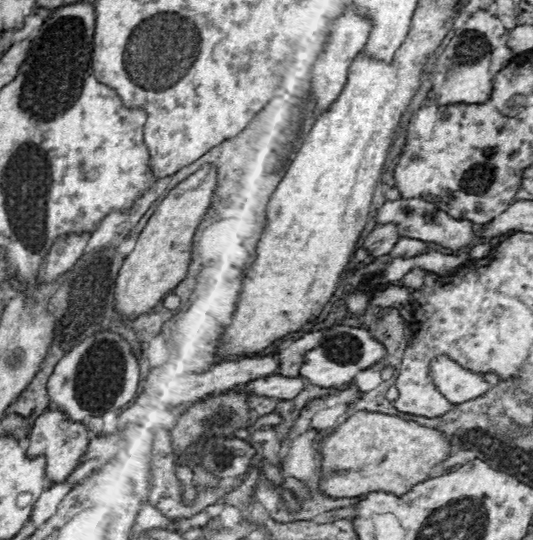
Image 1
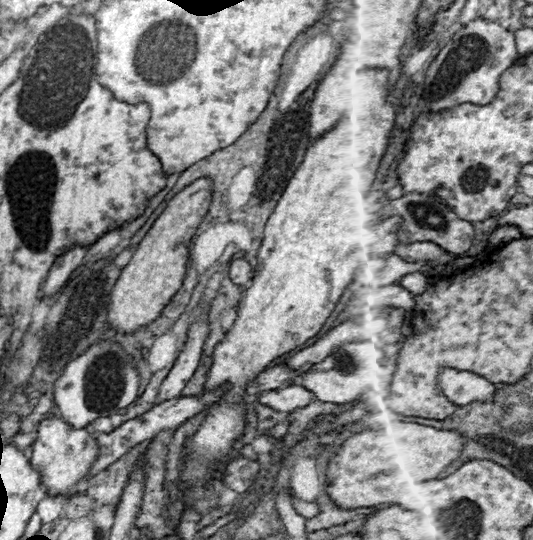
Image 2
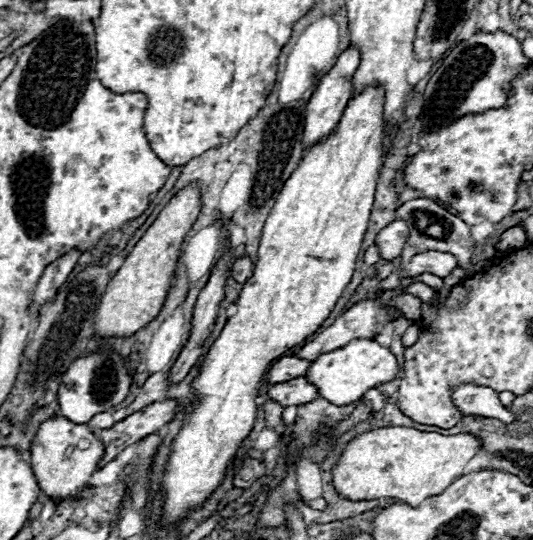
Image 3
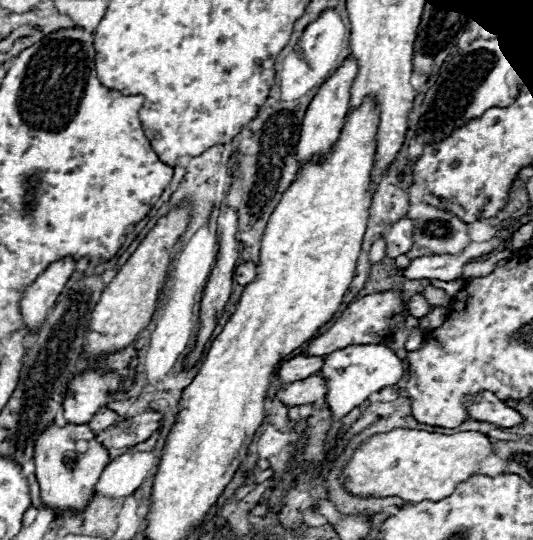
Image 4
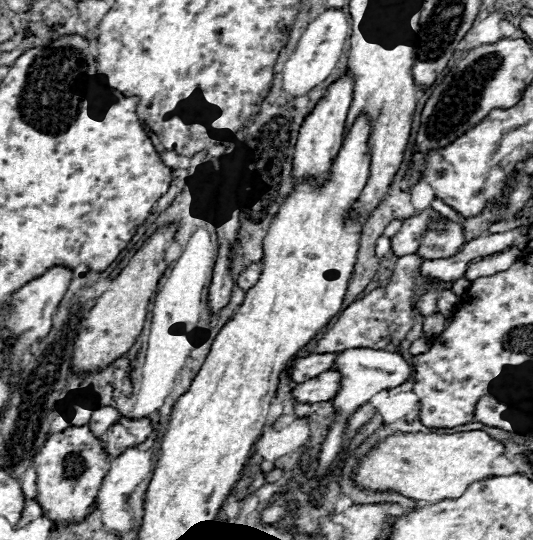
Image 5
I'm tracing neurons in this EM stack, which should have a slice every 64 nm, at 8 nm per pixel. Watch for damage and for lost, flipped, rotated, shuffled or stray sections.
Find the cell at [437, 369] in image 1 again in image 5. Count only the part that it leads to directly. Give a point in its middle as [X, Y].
[489, 412]

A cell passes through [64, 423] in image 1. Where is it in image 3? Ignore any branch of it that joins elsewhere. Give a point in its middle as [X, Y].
[63, 470]

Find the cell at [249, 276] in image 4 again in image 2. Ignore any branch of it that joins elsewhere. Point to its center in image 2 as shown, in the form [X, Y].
[240, 271]

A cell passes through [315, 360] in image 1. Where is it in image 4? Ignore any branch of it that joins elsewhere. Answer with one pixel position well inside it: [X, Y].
[351, 374]

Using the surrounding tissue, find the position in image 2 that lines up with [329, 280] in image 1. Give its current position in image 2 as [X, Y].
[327, 292]

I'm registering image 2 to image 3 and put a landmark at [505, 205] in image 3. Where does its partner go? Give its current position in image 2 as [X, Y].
[504, 199]

